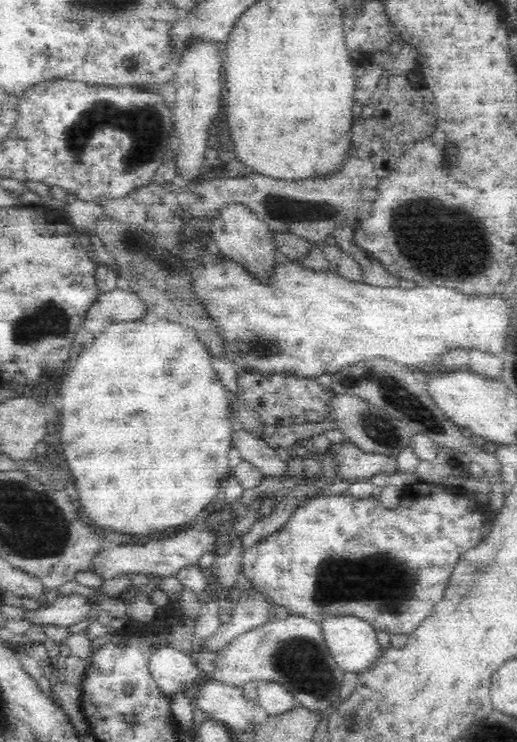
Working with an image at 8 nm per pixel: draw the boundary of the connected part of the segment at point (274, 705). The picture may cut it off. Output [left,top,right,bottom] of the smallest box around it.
[255,681,300,716]

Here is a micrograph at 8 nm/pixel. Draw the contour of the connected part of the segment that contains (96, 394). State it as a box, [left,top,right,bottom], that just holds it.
[56,316,235,535]

